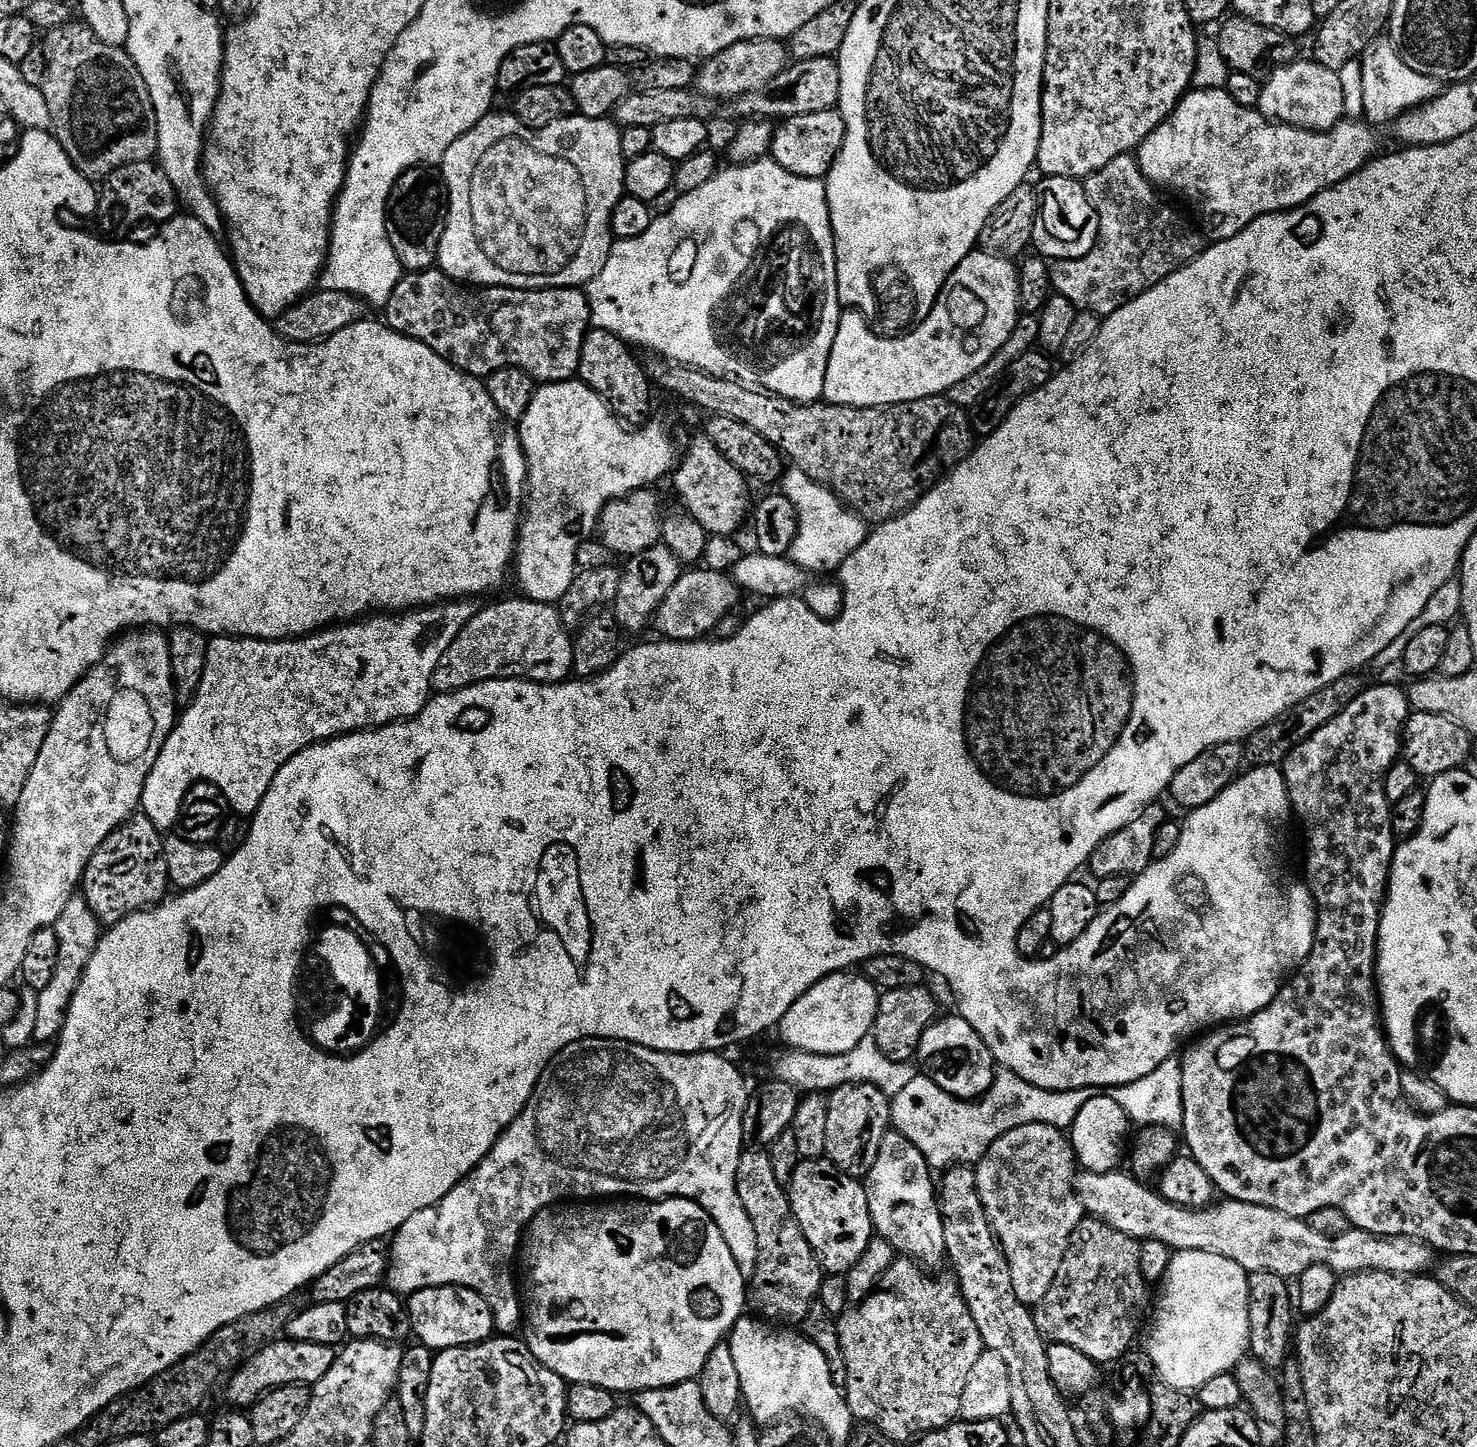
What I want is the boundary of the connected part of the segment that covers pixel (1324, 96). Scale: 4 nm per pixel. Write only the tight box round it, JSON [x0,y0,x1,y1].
[1258,59,1345,132]

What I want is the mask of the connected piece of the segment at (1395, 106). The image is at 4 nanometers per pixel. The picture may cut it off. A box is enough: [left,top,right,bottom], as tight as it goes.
[1360,38,1442,126]

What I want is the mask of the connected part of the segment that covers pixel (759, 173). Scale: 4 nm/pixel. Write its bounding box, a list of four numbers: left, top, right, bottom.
[586,158,836,377]

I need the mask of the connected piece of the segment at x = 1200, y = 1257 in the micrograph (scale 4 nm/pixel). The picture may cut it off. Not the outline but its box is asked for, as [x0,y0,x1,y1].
[1148,1250,1250,1393]

